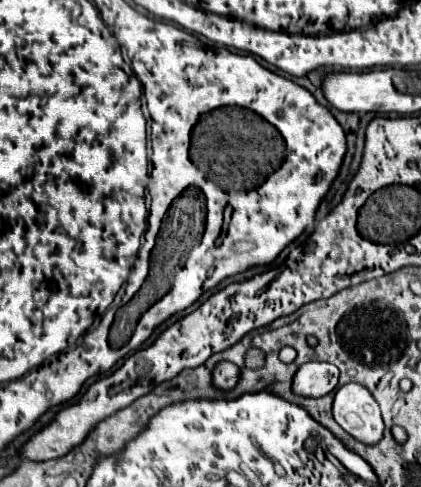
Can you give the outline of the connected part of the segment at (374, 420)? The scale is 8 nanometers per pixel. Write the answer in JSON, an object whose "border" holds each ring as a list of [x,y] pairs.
{"border":[[[356,382],[338,388],[334,396],[334,420],[364,444],[380,442],[384,432],[378,402],[362,384]]]}

